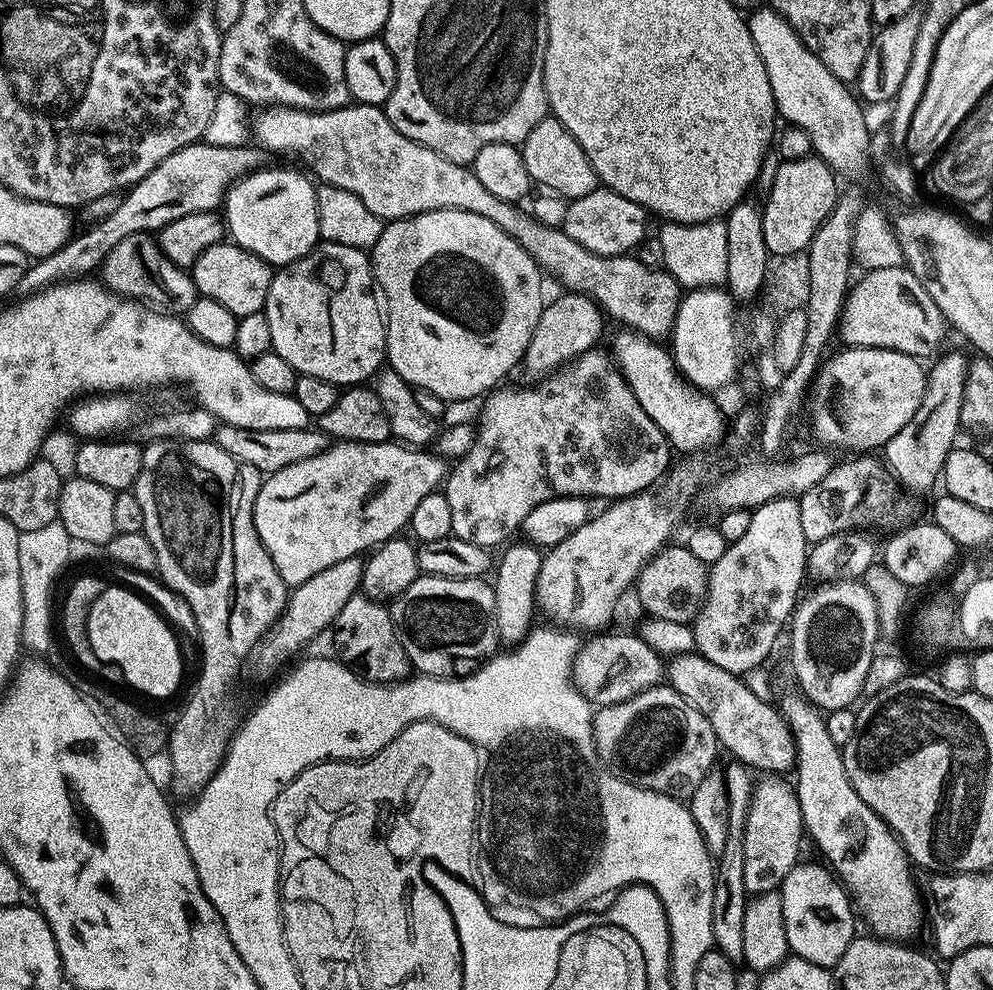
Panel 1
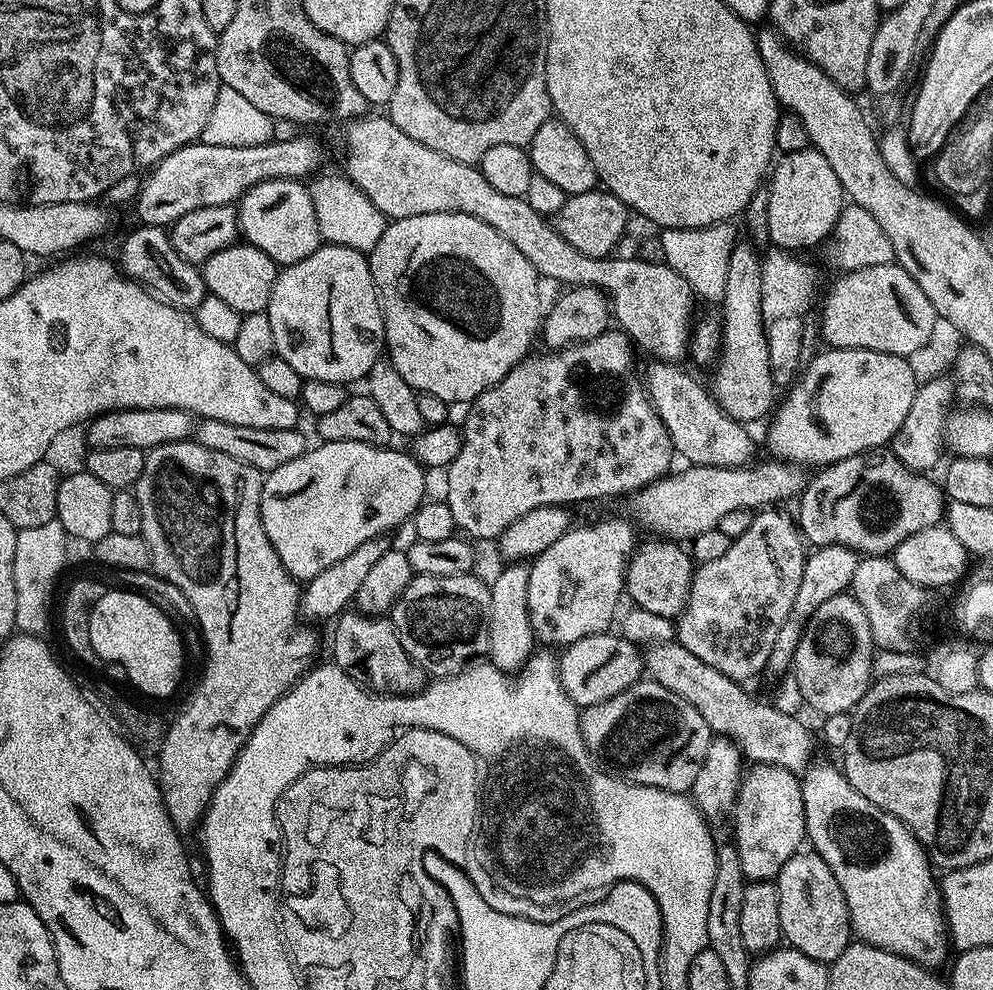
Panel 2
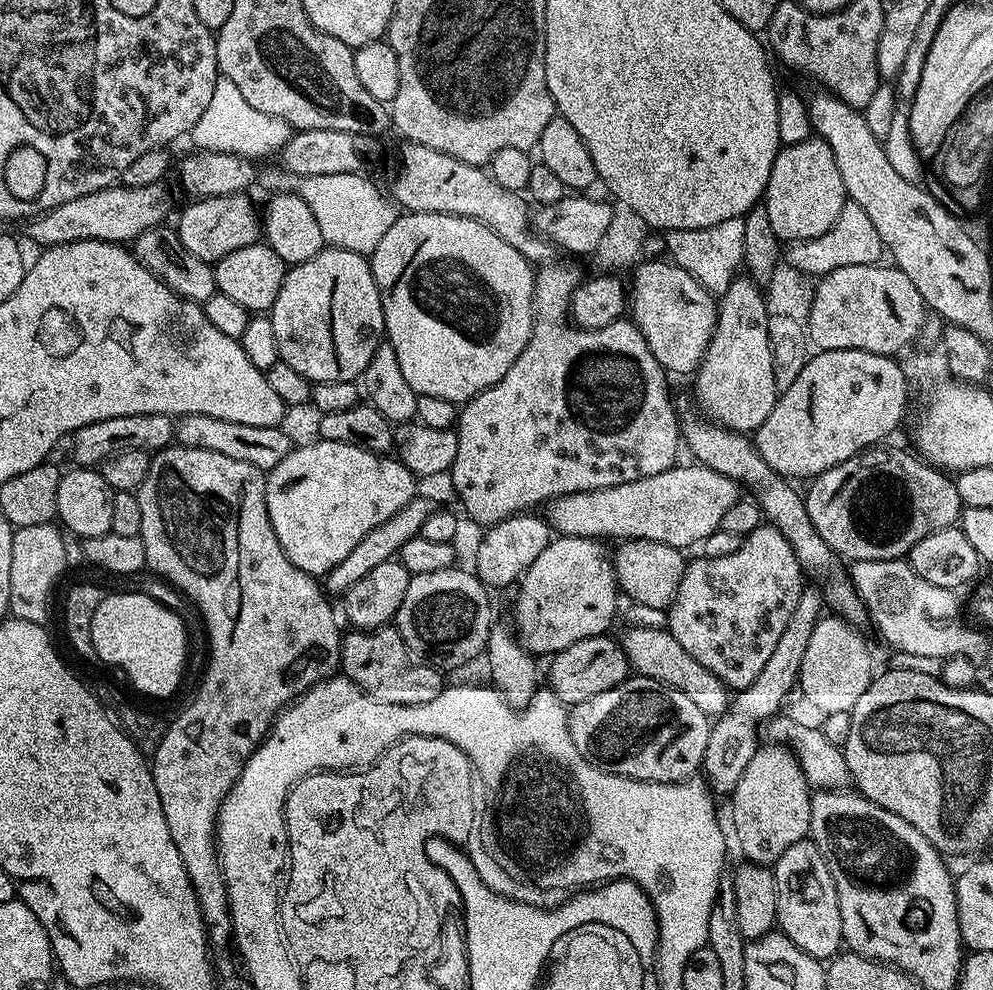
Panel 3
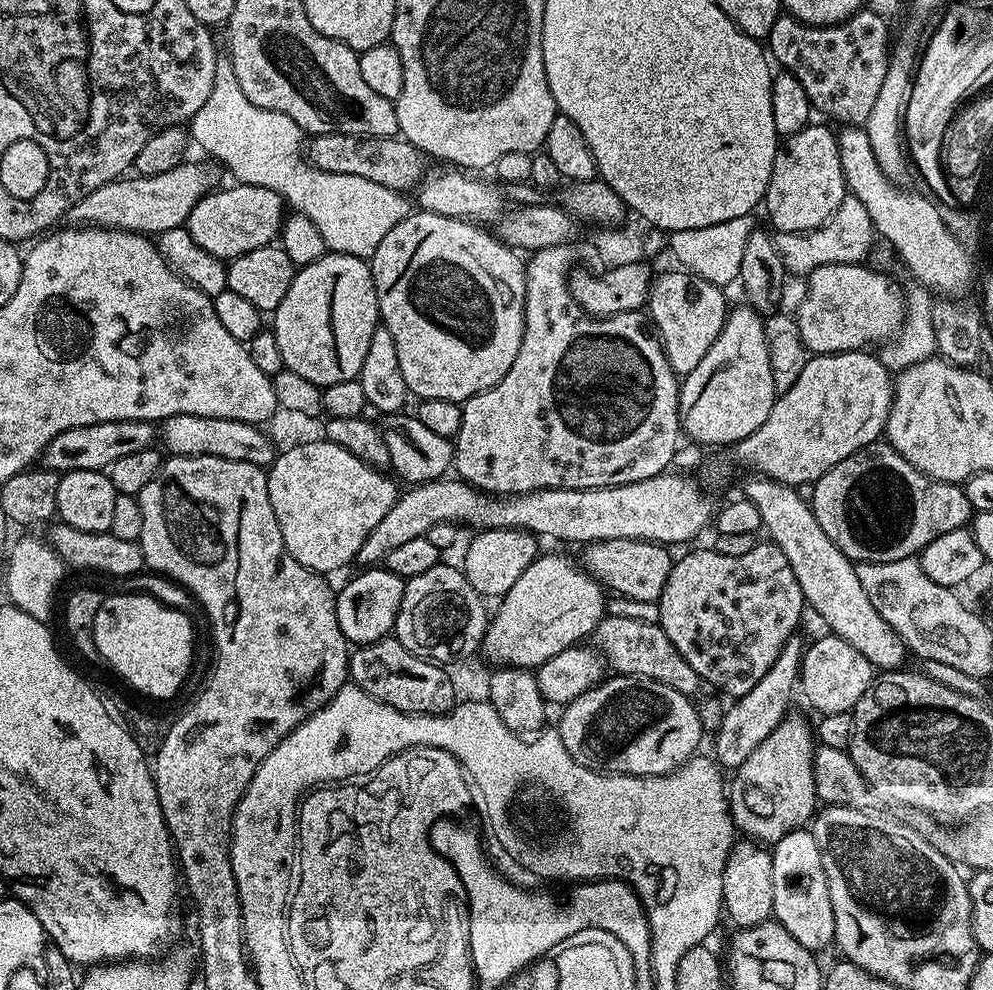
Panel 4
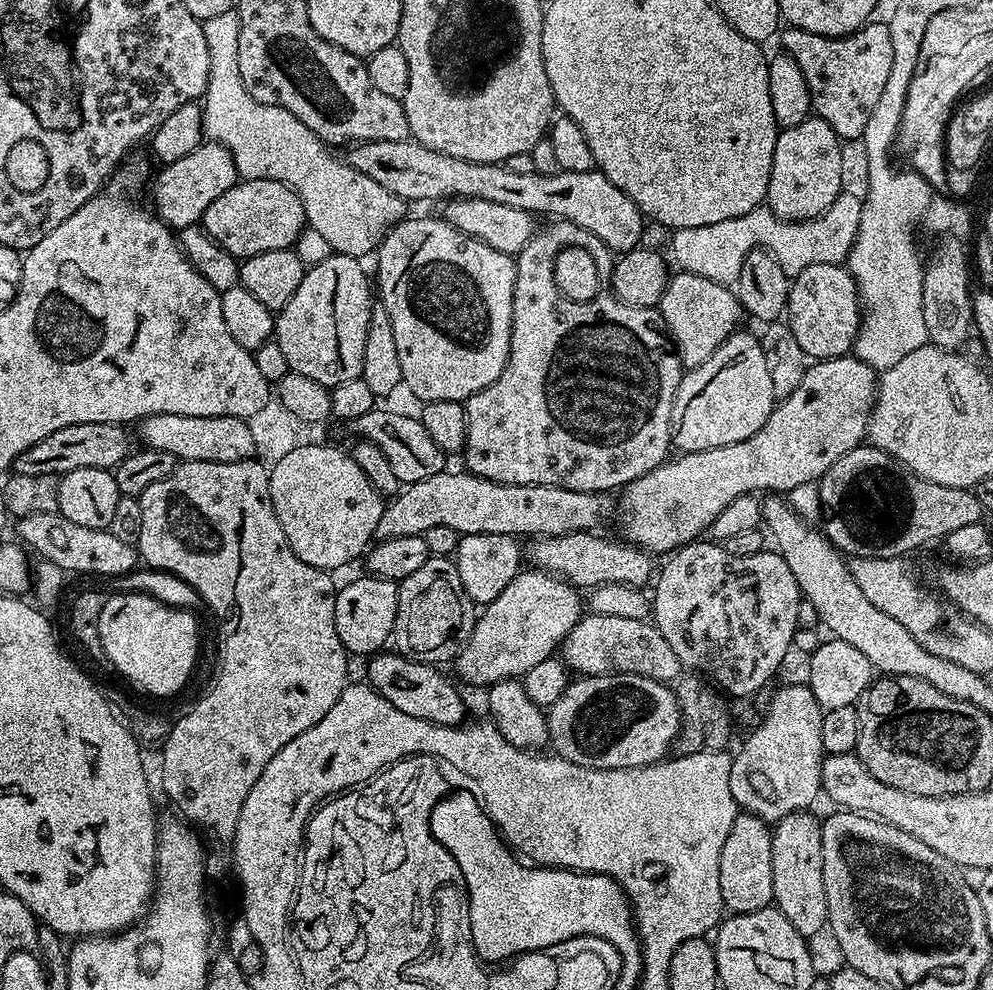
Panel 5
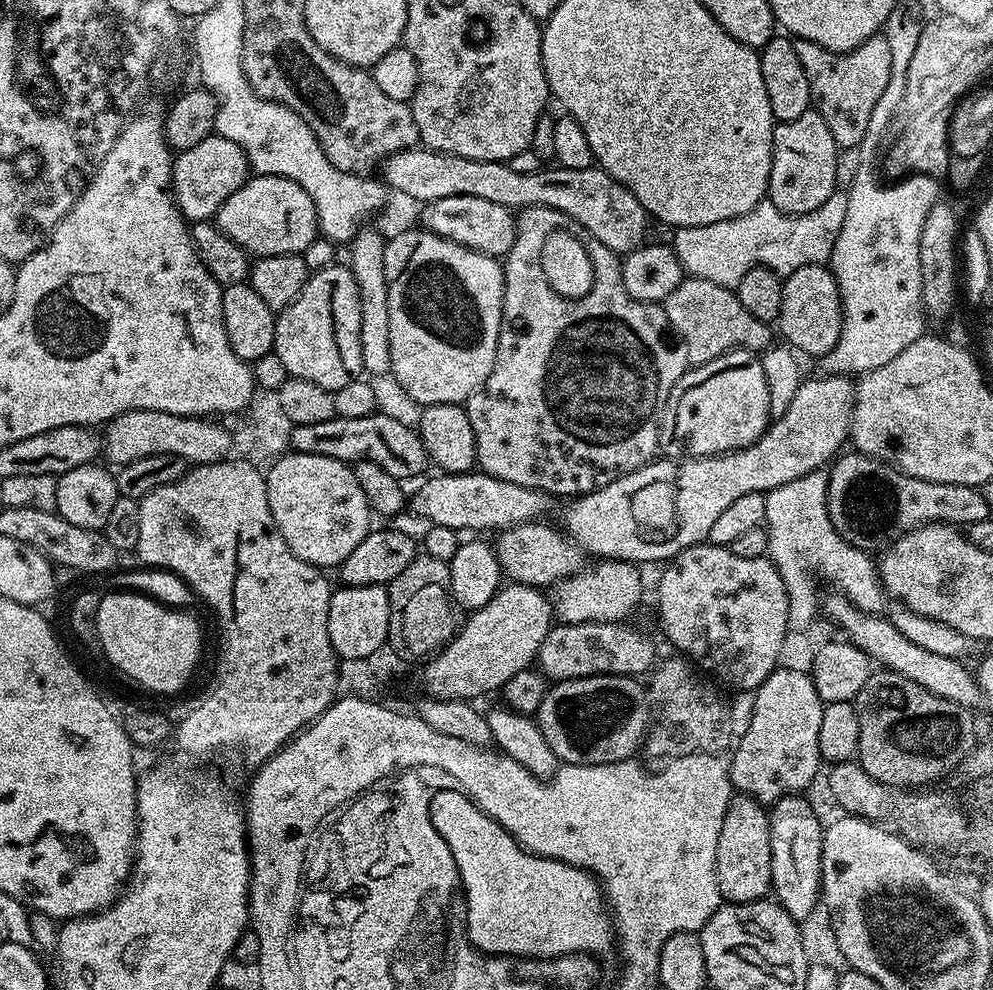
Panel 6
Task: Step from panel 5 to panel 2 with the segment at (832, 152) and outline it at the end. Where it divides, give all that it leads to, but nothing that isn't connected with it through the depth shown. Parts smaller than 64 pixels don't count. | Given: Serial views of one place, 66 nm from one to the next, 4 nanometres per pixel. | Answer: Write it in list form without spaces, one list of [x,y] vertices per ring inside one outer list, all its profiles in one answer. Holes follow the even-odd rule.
[[[809,146],[797,152],[783,153],[775,161],[766,187],[770,194],[769,238],[775,247],[787,250],[812,248],[833,235],[846,197],[838,174],[834,174],[830,162],[826,162],[817,148]]]

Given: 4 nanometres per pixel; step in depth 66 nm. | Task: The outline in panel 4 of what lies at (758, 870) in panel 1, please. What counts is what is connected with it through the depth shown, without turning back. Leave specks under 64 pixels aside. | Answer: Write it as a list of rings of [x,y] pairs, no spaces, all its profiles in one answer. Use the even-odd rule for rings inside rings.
[[[788,714],[754,754],[731,773],[728,806],[733,825],[739,831],[741,828],[745,837],[771,846],[813,819],[818,808],[812,765],[816,749],[813,725]]]

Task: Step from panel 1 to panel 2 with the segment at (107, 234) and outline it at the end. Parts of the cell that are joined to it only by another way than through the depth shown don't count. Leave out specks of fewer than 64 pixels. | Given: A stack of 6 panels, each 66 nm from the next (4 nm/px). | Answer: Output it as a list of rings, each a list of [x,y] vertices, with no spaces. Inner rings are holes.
[[[310,136],[273,139],[254,146],[210,146],[193,142],[174,150],[147,173],[134,201],[136,216],[144,226],[171,226],[182,214],[202,206],[235,205],[244,193],[262,180],[299,180],[321,171],[324,148]]]

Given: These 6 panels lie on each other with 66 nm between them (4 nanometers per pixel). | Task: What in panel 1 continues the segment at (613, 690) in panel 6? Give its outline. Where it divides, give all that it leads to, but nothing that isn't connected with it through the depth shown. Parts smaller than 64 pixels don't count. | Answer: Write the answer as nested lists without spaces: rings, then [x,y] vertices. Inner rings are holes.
[[[657,686],[617,704],[605,704],[593,715],[597,752],[608,768],[627,784],[690,798],[702,778],[713,771],[718,753],[716,735],[706,718],[670,686]]]

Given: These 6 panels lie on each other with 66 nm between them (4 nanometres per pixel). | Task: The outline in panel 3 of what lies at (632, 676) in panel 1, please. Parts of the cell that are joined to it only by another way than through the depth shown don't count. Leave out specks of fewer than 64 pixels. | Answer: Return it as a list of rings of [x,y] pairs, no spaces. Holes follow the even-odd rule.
[[[605,634],[594,638],[582,638],[582,642],[574,642],[574,646],[551,657],[552,669],[548,672],[547,683],[552,693],[565,706],[586,702],[586,698],[594,698],[594,694],[602,694],[602,690],[610,690],[628,679],[630,665],[624,653],[623,643],[616,641],[615,644],[610,637],[611,635]]]

